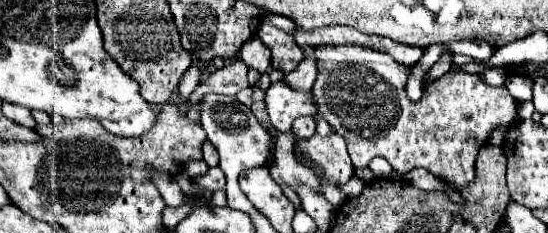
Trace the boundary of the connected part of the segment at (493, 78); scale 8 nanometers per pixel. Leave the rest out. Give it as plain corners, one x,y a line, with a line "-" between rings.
487,69
487,71
483,71
483,79
487,81
487,83
491,83
491,85
503,85
503,81
505,81
505,69

